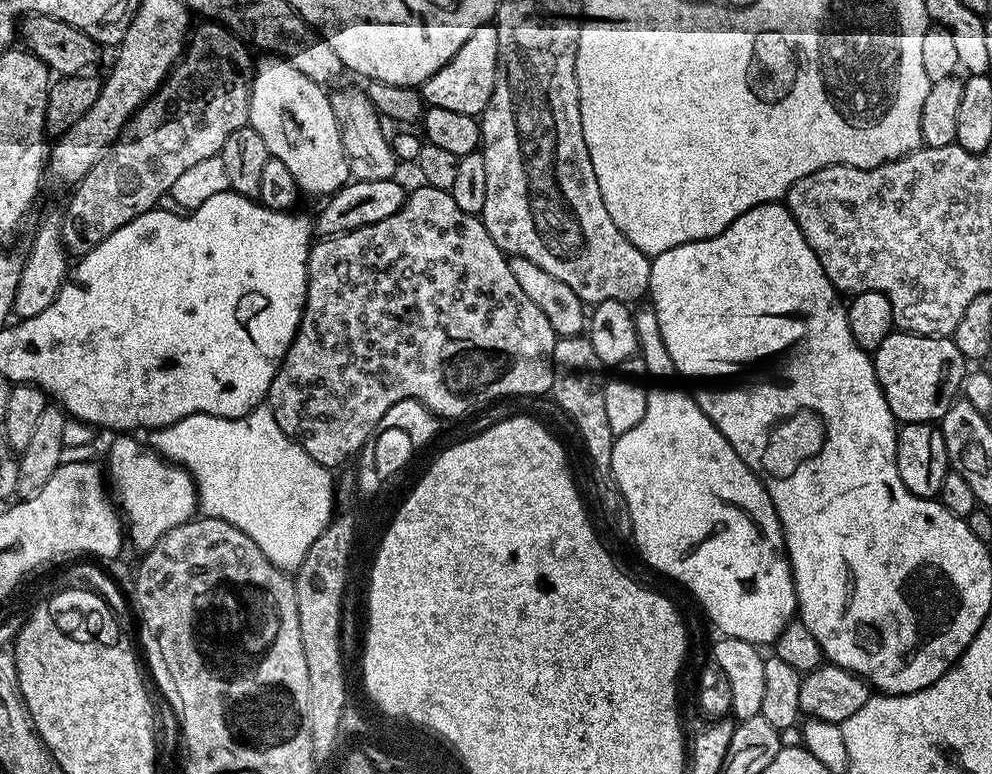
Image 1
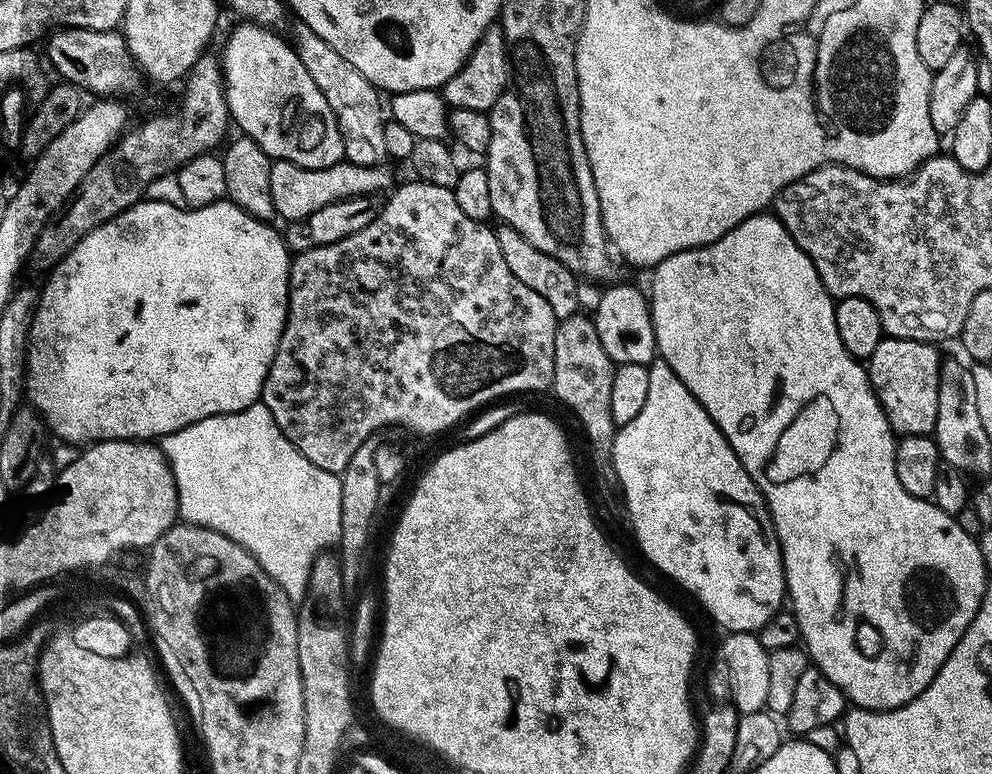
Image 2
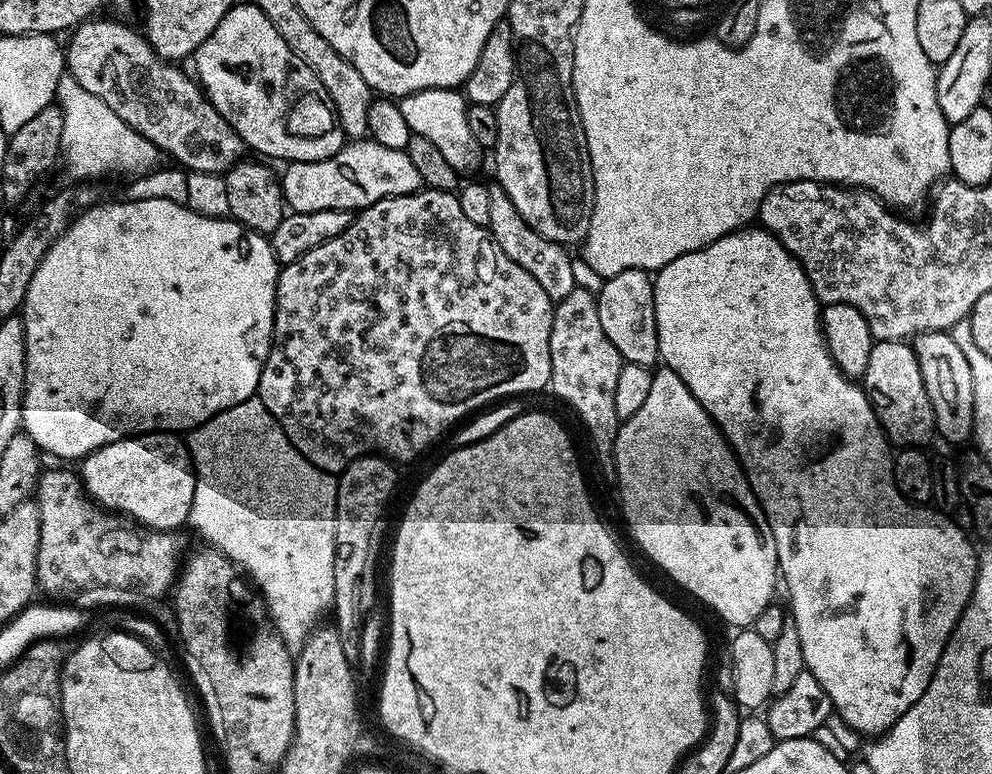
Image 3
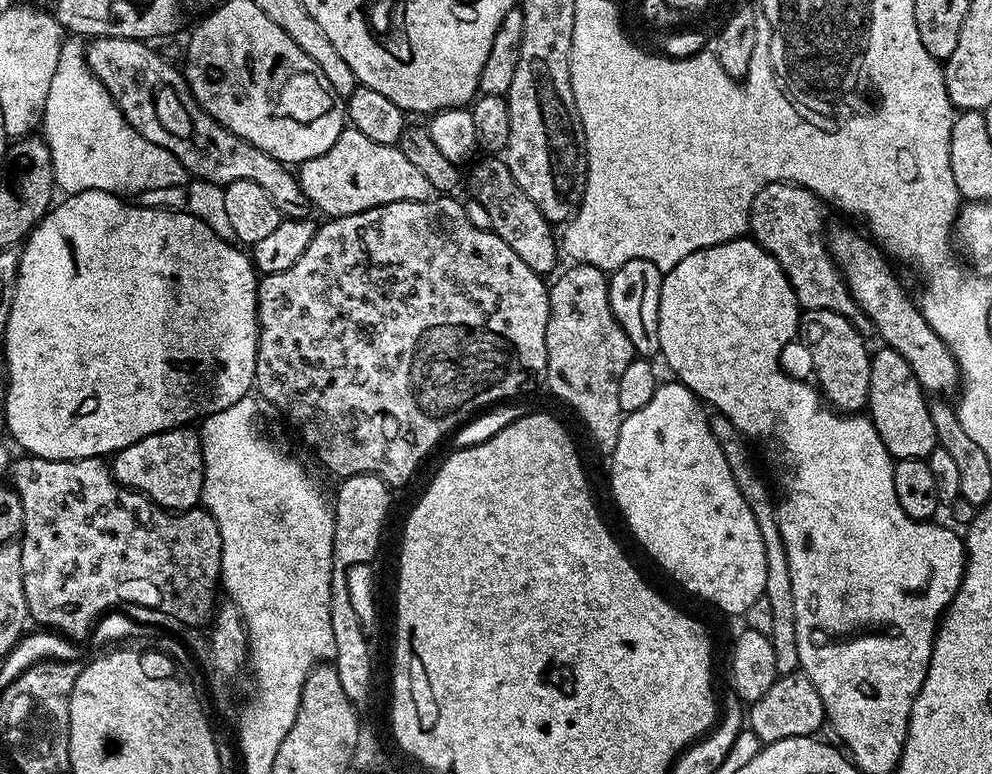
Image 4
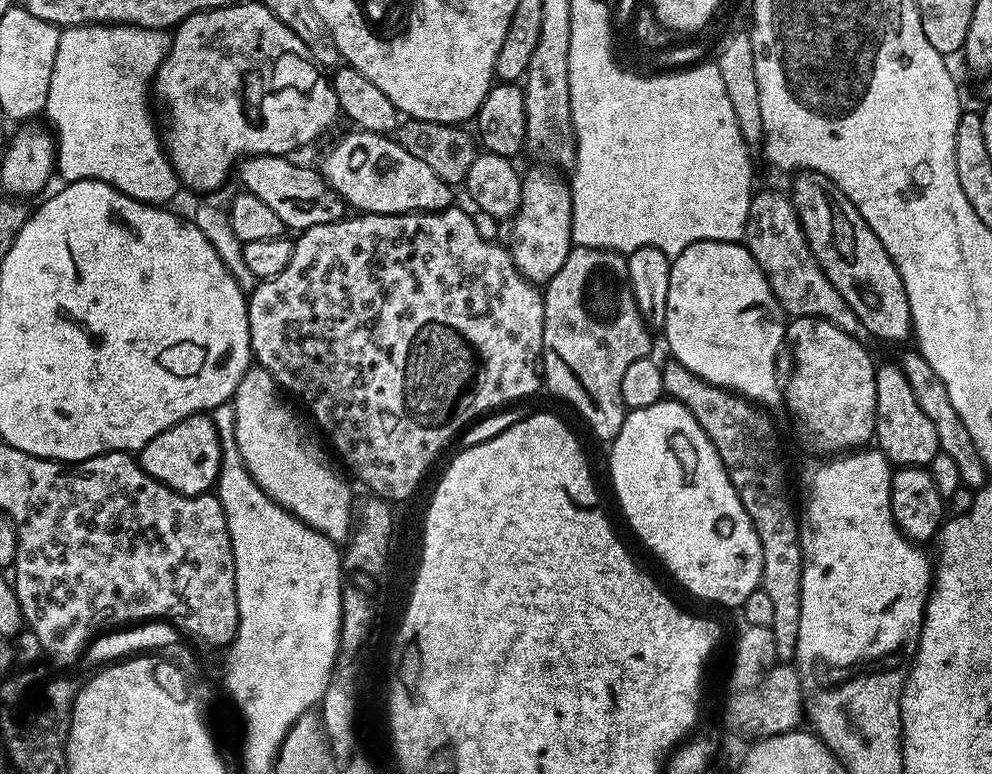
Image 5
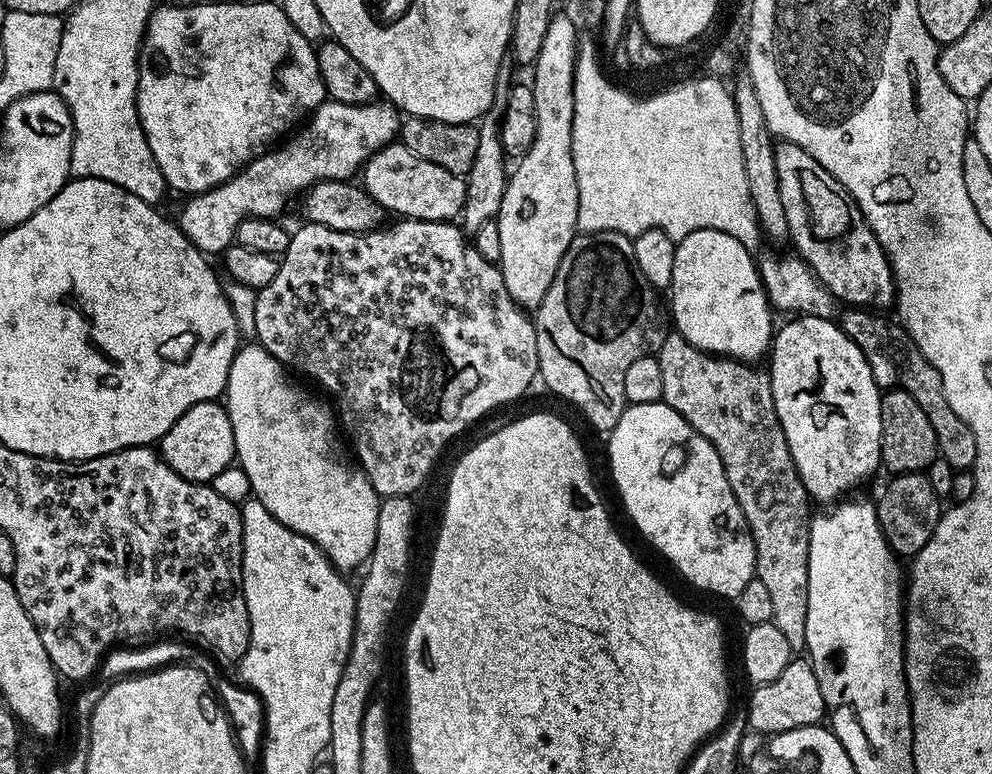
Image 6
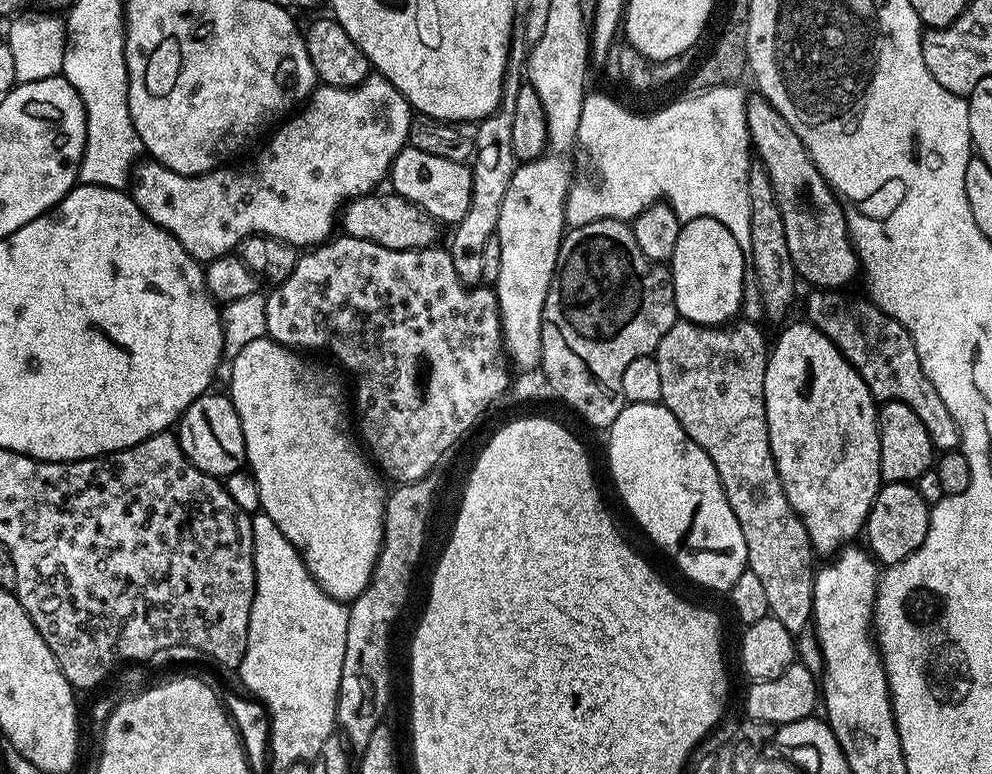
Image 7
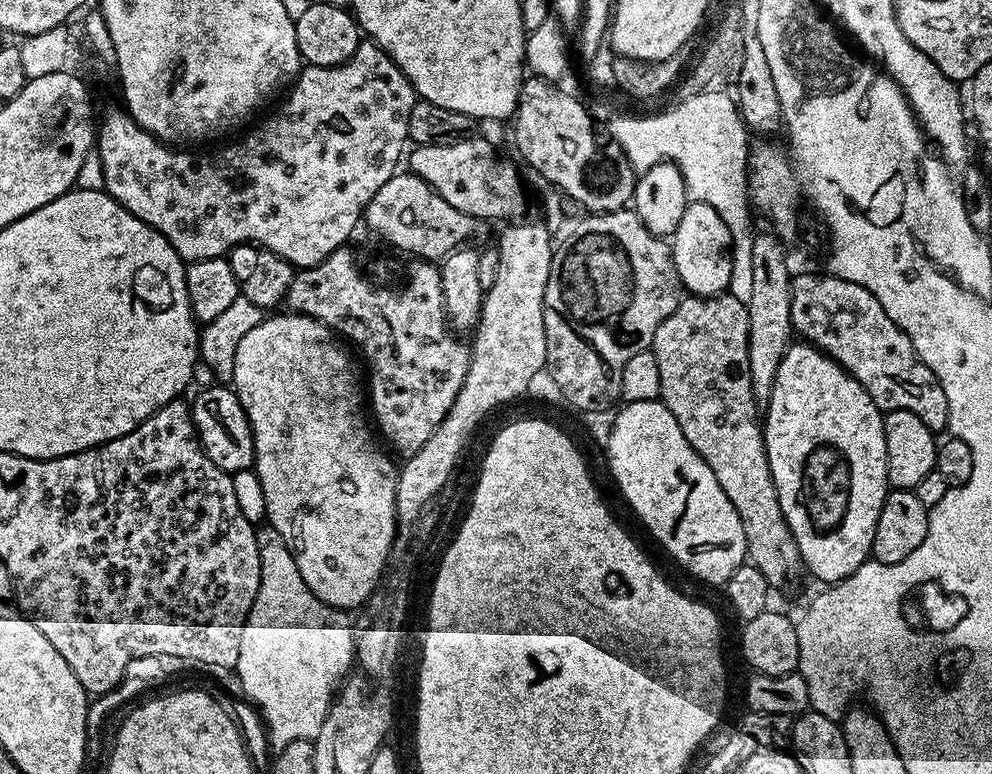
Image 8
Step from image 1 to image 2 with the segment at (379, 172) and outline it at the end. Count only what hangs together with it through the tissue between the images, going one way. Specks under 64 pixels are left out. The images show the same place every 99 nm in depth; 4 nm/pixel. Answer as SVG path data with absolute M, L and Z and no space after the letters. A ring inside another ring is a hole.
M299 22L293 25L291 39L298 58L302 66L306 66L306 74L314 78L314 86L322 90L322 98L326 98L342 134L344 160L358 166L384 164L389 155L384 137L386 108L383 103L380 105L381 89L375 88L357 68L350 66L350 62L346 62L346 58L342 58L342 54L338 54L338 50L330 46L330 42L318 38L318 34L310 30L310 26Z

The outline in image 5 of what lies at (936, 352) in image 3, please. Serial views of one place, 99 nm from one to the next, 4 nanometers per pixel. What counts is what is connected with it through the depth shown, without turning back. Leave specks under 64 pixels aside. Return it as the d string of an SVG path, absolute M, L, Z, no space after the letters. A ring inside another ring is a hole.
M807 170L797 171L793 176L796 177L792 180L792 192L790 191L792 205L806 234L808 249L834 286L834 290L838 290L838 294L846 298L869 337L872 335L880 340L904 340L908 336L909 339L913 335L910 302L906 298L906 286L902 286L902 278L898 274L896 264L890 254L886 254L886 246L878 242L874 230L870 230L862 214L858 214L854 202L850 202L850 198L846 198L846 194L842 194L842 190L838 190L838 186L830 182L830 178Z

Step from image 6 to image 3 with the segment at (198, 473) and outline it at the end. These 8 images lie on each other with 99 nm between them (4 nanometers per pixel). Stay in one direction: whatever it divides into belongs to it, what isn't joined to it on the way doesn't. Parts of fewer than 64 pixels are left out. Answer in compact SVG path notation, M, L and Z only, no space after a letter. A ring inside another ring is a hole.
M146 432L142 436L127 436L124 440L110 442L89 456L83 457L78 475L89 496L101 509L119 514L129 521L143 524L154 532L174 532L188 524L190 506L194 502L196 469L192 467L192 453L187 443L174 432Z

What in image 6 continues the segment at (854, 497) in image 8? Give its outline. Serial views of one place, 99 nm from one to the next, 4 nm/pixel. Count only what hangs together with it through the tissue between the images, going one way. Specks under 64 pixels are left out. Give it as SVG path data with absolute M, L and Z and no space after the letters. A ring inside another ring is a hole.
M797 315L789 320L789 324L775 329L770 345L772 368L767 369L767 374L772 383L774 410L802 486L813 501L821 500L821 505L828 506L847 497L851 488L858 487L881 467L882 389L874 382L862 350L854 346L835 319Z

